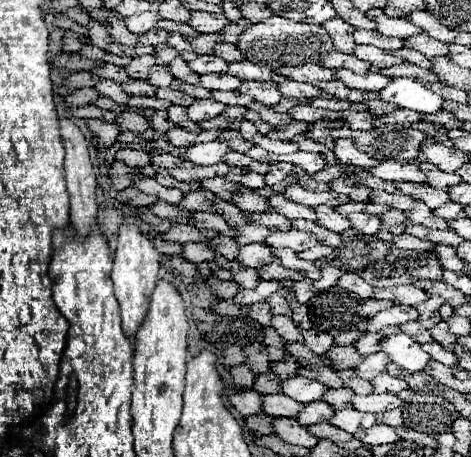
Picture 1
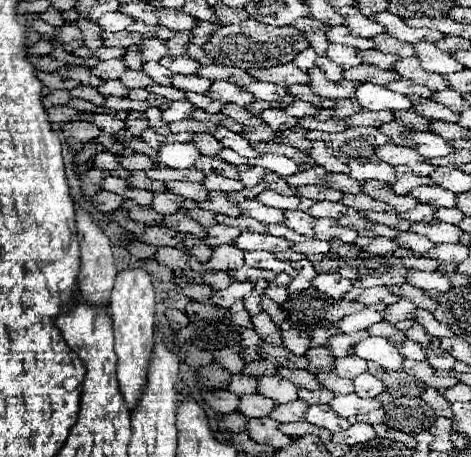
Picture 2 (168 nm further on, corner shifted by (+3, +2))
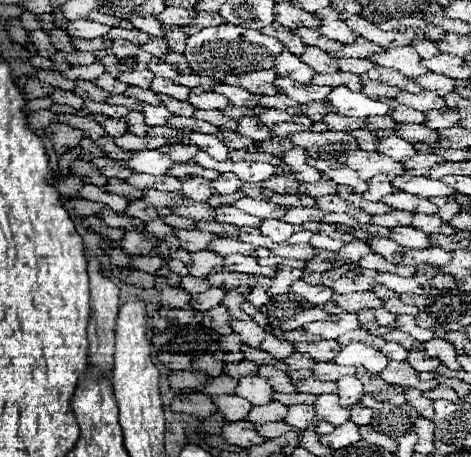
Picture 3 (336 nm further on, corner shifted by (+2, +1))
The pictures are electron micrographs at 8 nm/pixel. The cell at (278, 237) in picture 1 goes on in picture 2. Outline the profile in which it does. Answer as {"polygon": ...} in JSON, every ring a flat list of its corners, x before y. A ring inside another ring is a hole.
{"polygon":[[241,232,233,246,241,250,267,250,267,252,283,252,289,248,289,242,285,238,275,238,269,234,255,234,255,232]]}

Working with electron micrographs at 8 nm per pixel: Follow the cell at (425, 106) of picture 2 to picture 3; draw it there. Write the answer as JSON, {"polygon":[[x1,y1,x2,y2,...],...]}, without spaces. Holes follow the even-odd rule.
{"polygon":[[388,99,388,103,390,103,390,115,398,123,424,123,426,121,424,113,420,113,416,109,410,109,410,107,398,103,396,99]]}

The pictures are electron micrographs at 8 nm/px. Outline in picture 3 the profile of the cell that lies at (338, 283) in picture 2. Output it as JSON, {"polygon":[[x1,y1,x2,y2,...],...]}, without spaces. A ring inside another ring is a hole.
{"polygon":[[296,281,292,287,290,287,294,293,298,293,300,297,304,297,308,303,312,305,318,305,322,307,326,301,330,301,330,297,334,295,332,289,326,289,326,285,310,285,306,281]]}

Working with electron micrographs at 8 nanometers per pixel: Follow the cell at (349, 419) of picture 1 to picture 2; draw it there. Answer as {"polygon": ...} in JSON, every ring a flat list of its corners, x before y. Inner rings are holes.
{"polygon":[[315,404,315,406,309,406,309,408,307,408,307,412,305,412,305,422,313,424,313,426,327,428,331,434,335,434,335,432,339,432,339,430,345,430,345,428,349,426,347,420,335,416,329,406,321,406,321,404]]}

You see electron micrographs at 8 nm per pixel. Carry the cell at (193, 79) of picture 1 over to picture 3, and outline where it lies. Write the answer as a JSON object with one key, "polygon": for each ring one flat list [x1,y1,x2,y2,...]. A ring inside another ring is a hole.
{"polygon":[[144,69,144,71,132,71,132,73,122,73,118,77,122,83,126,85,138,85,138,87,144,87,144,83,150,83,150,79,154,79,154,73,150,69]]}

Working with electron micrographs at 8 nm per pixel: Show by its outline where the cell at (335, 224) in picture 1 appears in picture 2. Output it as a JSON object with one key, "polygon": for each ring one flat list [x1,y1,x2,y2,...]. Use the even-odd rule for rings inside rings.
{"polygon":[[295,210,295,212,287,212,287,214,285,214,283,226,287,226,289,230,293,230,293,232,297,232,297,234,313,236,313,230,311,230,313,220,315,220,315,218,313,218,313,216,309,216,307,212]]}

